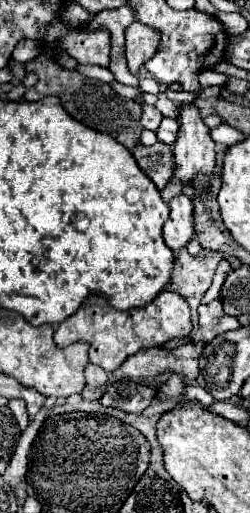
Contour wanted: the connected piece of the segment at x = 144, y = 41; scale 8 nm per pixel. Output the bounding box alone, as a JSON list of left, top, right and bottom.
[125,23,159,75]

